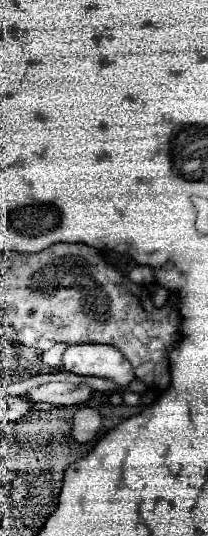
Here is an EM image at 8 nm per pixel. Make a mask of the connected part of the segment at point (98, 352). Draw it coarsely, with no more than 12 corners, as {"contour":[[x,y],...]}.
{"contour":[[105,344],[67,346],[63,368],[79,376],[111,380],[125,404],[139,406],[129,392],[133,368]]}

